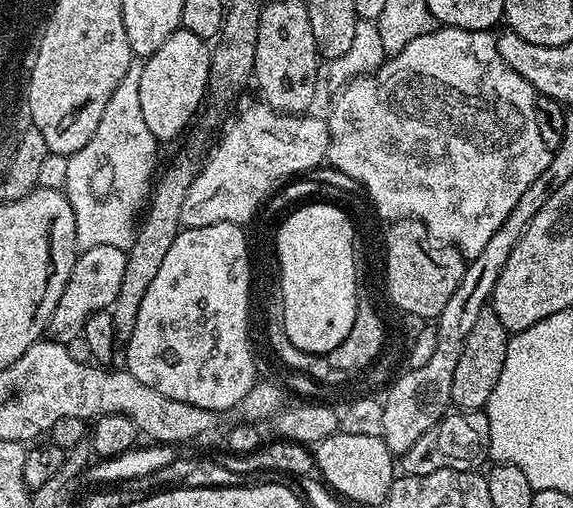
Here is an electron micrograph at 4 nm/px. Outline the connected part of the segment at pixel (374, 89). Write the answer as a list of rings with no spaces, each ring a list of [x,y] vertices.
[[[447,26],[437,27],[431,32],[423,33],[414,38],[403,50],[395,53],[391,58],[385,59],[374,75],[361,75],[349,81],[347,85],[335,93],[336,101],[332,109],[326,115],[328,125],[328,158],[327,163],[333,164],[344,176],[357,180],[368,191],[367,199],[374,206],[379,206],[380,211],[386,215],[386,221],[411,218],[420,220],[426,226],[426,230],[437,242],[444,246],[451,246],[464,255],[471,258],[482,254],[486,242],[494,238],[494,230],[510,218],[510,210],[518,206],[518,198],[530,190],[530,182],[538,178],[550,166],[553,149],[542,142],[538,134],[538,126],[534,126],[534,118],[529,112],[534,99],[534,89],[527,84],[514,70],[510,70],[502,62],[502,58],[496,49],[496,36],[491,31],[475,32],[474,30],[462,30]]]

